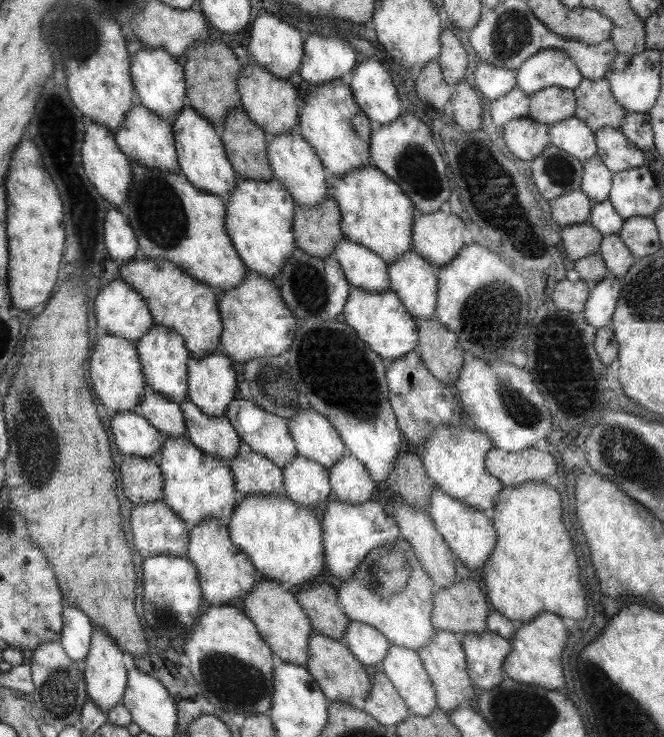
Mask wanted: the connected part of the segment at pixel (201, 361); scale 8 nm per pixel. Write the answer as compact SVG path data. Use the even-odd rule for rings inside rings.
M212 352L187 361L187 400L207 416L221 417L235 398L235 370L231 362Z

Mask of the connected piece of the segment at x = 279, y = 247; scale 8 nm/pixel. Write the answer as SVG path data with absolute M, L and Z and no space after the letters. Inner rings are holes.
M274 178L269 181L239 179L229 191L226 205L226 232L247 270L276 282L294 244L294 199Z

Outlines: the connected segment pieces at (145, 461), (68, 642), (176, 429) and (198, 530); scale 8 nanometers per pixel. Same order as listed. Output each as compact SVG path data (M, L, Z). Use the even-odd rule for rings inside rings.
M120 456L119 476L121 476L120 487L132 505L162 500L162 470L155 459Z
M67 604L63 608L63 630L60 642L69 660L77 664L84 662L89 650L91 634L93 634L93 626L85 612Z
M145 387L139 408L141 410L139 415L146 417L161 434L169 437L186 436L184 416L177 403Z
M213 517L190 529L185 557L193 562L199 572L203 600L207 600L208 605L227 605L233 598L246 596L251 587L255 587L253 580L257 581L257 578L253 578L255 570L250 558L230 540L229 528Z

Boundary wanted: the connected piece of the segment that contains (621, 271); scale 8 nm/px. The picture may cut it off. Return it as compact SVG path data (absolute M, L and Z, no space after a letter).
M617 234L602 235L597 253L603 259L606 270L620 280L635 261Z

